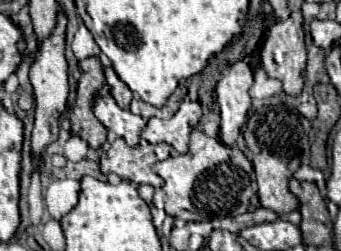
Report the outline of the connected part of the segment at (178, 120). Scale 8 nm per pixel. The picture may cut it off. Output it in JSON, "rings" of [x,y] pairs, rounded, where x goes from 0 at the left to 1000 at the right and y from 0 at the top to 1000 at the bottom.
{"rings":[[[543,382],[525,438],[507,454],[507,470],[496,470],[496,478],[443,470],[413,526],[413,550],[425,550],[443,574],[490,566],[525,614],[543,614],[554,590],[554,534],[566,510],[578,510],[589,454],[595,454],[589,414],[554,398],[554,386]]]}

